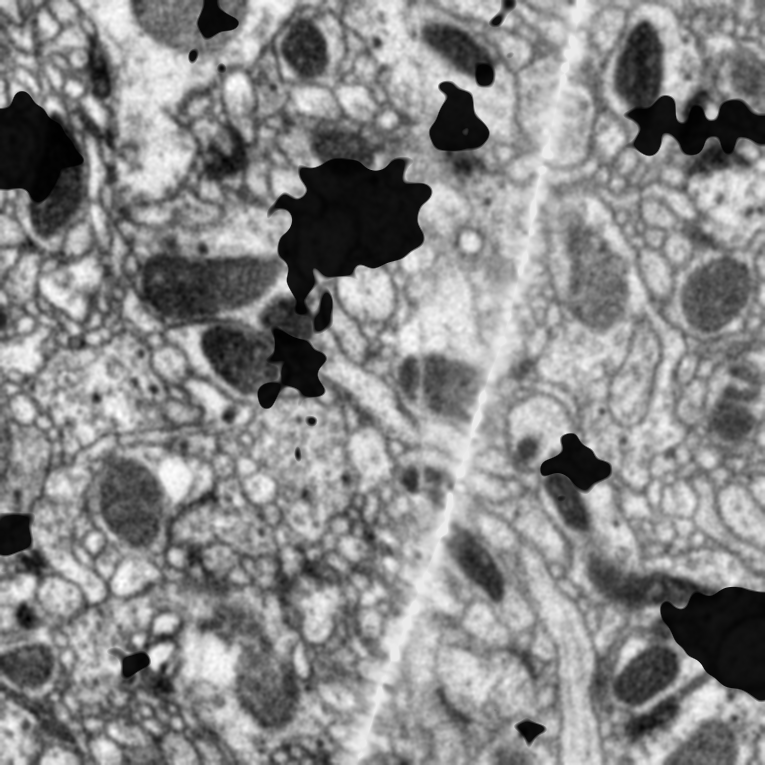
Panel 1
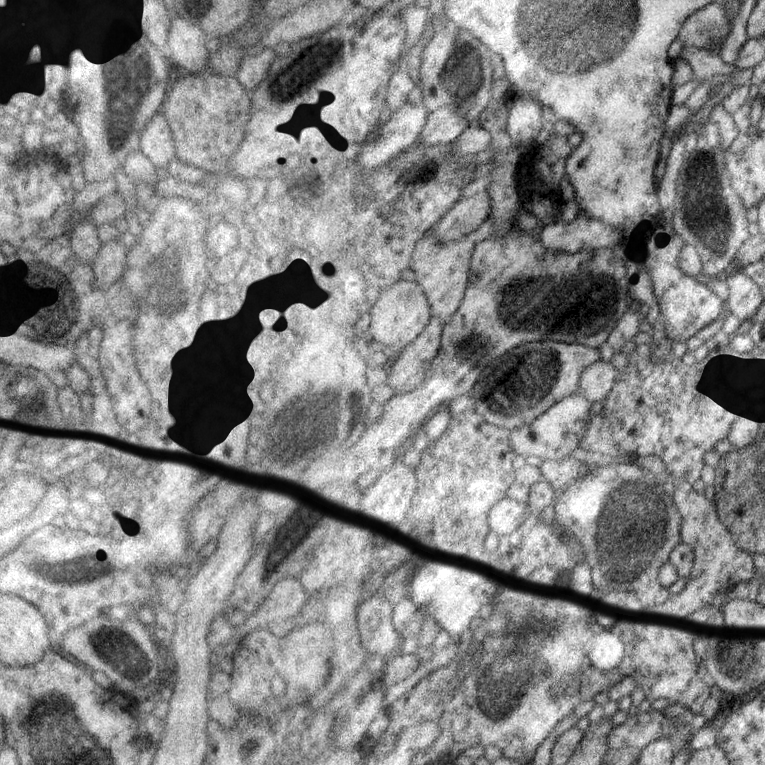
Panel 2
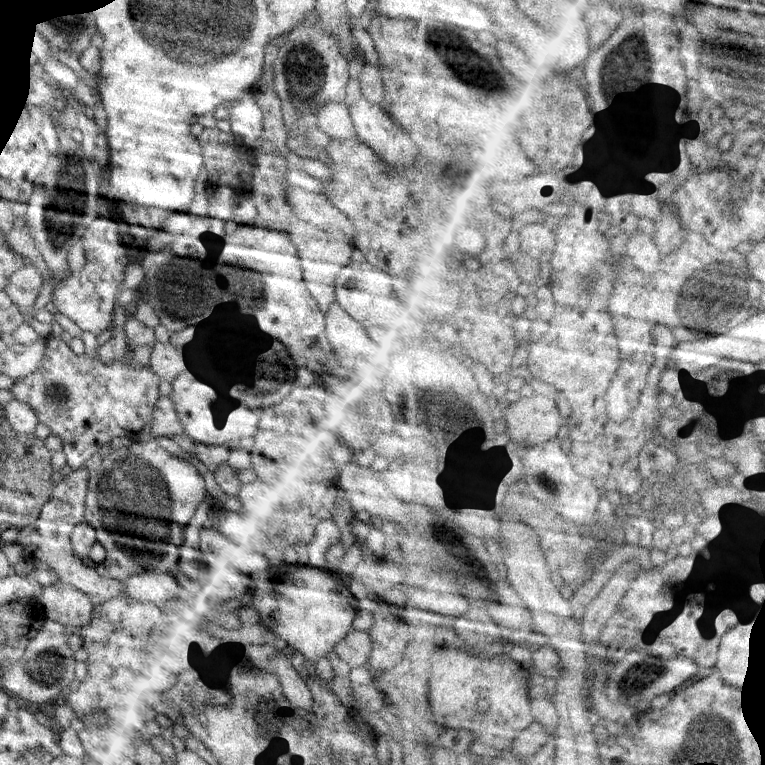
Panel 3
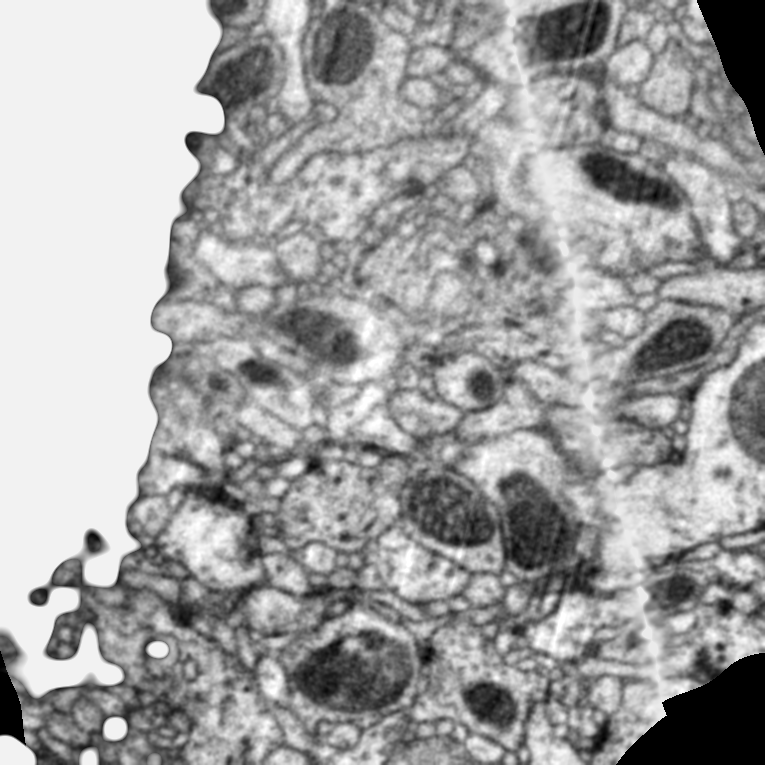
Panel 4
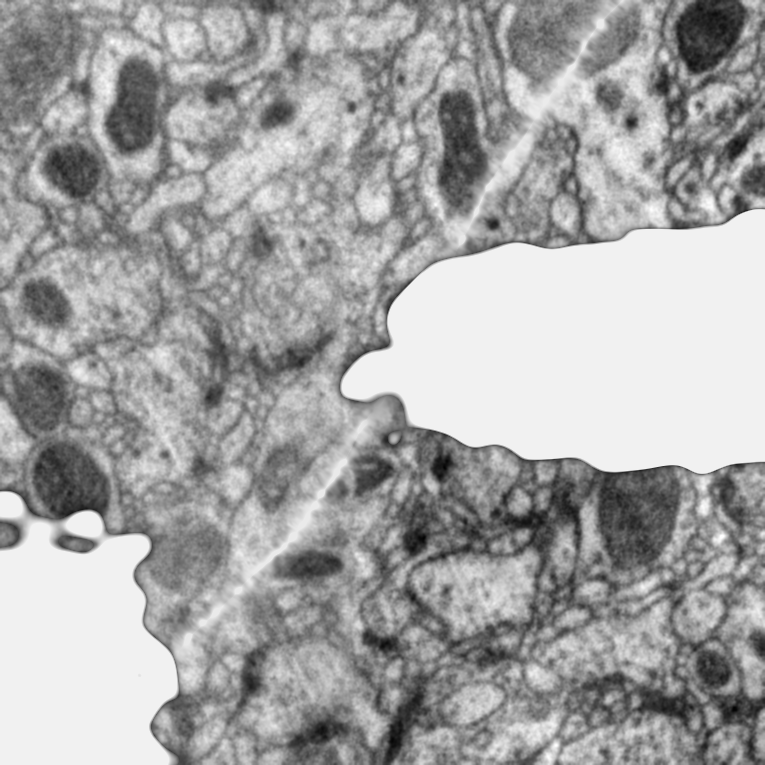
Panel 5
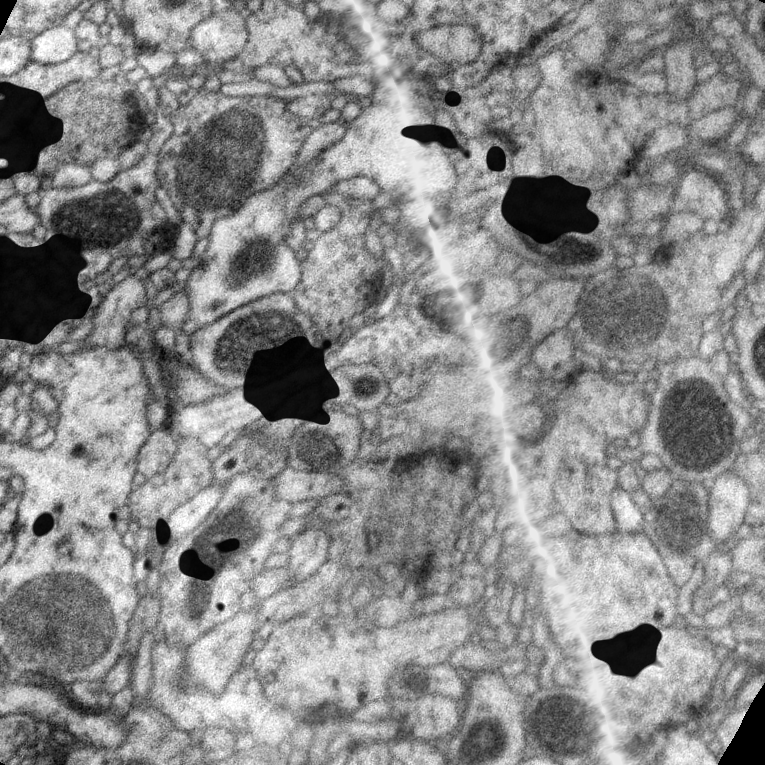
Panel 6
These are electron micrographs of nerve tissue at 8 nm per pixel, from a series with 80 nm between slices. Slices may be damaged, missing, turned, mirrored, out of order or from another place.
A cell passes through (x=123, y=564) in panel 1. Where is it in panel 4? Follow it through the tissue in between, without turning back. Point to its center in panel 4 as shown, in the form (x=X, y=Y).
(x=271, y=678)

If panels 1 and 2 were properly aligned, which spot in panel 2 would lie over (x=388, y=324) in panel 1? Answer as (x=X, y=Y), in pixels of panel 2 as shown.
(x=376, y=347)

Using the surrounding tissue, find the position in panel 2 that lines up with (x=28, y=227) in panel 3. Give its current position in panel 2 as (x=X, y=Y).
(x=740, y=239)

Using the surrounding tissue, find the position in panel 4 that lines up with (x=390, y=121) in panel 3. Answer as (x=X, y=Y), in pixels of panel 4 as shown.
(x=613, y=276)

